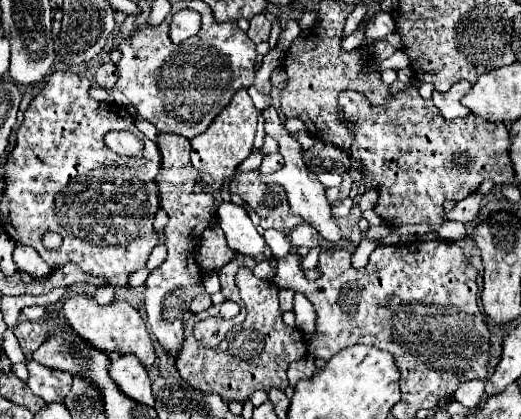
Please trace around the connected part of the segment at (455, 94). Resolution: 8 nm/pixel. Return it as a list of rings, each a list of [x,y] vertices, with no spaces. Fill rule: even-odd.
[[[461,80],[461,82],[453,84],[449,92],[445,92],[445,94],[443,92],[435,92],[433,94],[433,102],[435,102],[435,106],[439,108],[439,112],[441,112],[441,116],[445,120],[463,118],[463,116],[469,114],[469,110],[461,104],[461,98],[469,92],[469,88],[471,88],[471,84]]]

